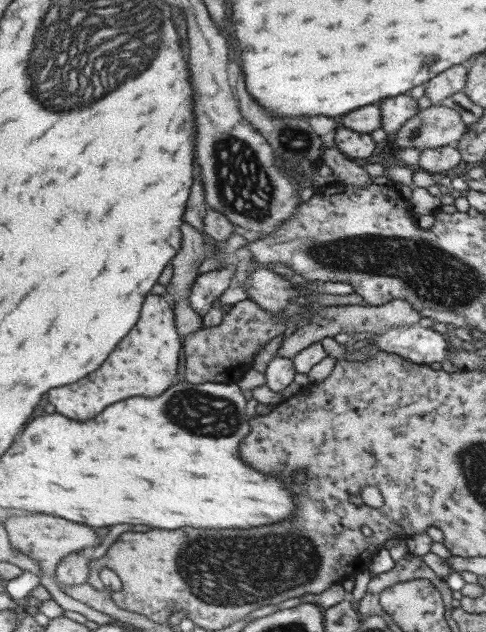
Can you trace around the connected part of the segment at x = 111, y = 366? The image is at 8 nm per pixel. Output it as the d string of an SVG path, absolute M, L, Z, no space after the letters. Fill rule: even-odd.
M150 295L144 303L142 319L134 331L122 341L122 347L110 355L110 359L102 365L102 371L94 371L94 375L82 379L82 383L74 383L70 387L58 387L58 391L50 391L48 399L56 405L58 413L86 421L100 415L108 405L118 403L128 397L146 395L158 397L166 389L170 389L179 375L182 338L176 331L175 311L170 307L167 295ZM144 335L144 337L138 337Z

